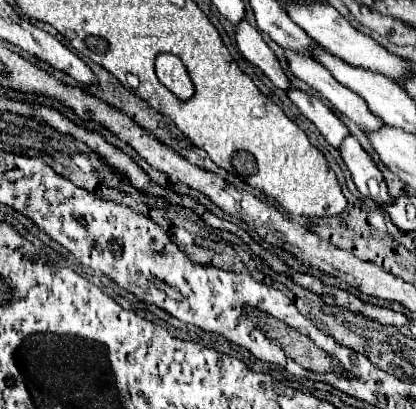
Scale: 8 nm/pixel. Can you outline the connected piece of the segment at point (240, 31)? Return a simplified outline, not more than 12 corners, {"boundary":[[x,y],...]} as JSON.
{"boundary":[[246,19],[236,29],[238,49],[276,87],[292,87],[272,49]]}

